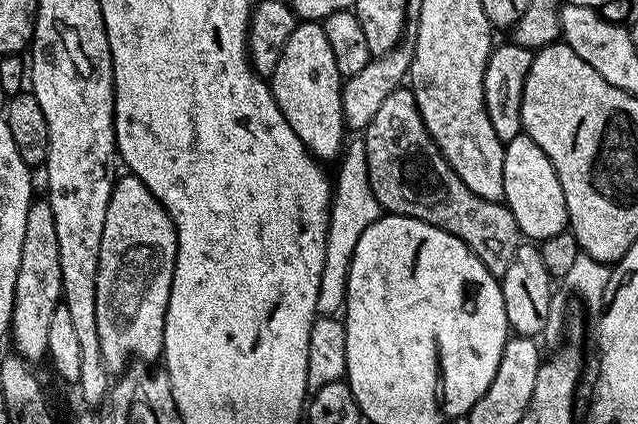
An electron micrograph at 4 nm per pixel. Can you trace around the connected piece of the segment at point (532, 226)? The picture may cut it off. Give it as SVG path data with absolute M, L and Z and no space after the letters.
M523 131L515 139L505 142L503 191L504 203L515 217L522 238L540 243L551 239L551 235L559 235L568 230L567 199L563 199L559 175L555 175L551 159L543 155L543 147L539 147L539 143L535 143L535 139Z

